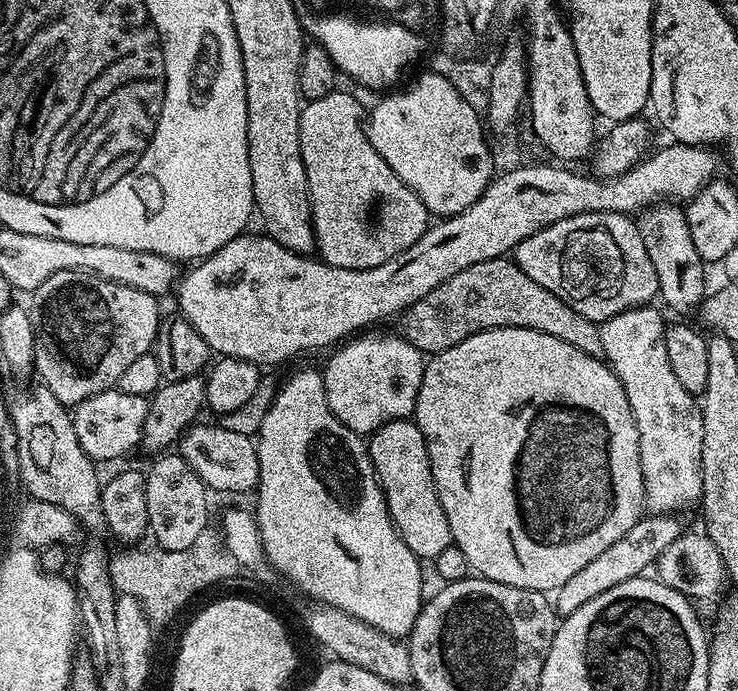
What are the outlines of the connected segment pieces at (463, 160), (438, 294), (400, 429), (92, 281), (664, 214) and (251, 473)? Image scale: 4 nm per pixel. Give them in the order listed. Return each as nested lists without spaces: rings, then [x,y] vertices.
[[[428,70],[425,76],[418,77],[409,88],[404,88],[401,92],[396,91],[398,90],[381,95],[384,97],[377,102],[376,109],[370,112],[370,119],[366,124],[370,142],[374,150],[382,154],[382,158],[390,168],[420,195],[433,217],[456,216],[474,202],[478,202],[480,195],[488,189],[488,185],[494,179],[494,171],[492,172],[494,152],[492,156],[487,142],[484,141],[486,128],[482,123],[481,113],[467,104],[454,86],[434,70]]]
[[[500,257],[488,259],[486,262],[475,263],[468,266],[459,274],[454,274],[441,286],[436,286],[425,298],[411,305],[403,315],[405,339],[411,341],[421,352],[435,355],[437,352],[444,352],[450,346],[454,346],[476,333],[492,329],[492,324],[502,327],[524,327],[534,329],[558,339],[568,342],[574,346],[583,347],[586,339],[590,337],[590,324],[584,316],[573,310],[572,306],[560,300],[553,292],[546,290],[521,270],[520,265],[513,259]]]
[[[415,419],[395,420],[371,433],[367,446],[376,467],[376,479],[380,481],[380,489],[388,503],[388,512],[400,536],[421,561],[435,561],[446,546],[453,544],[452,531],[432,477],[428,442],[422,430]]]
[[[62,270],[46,278],[42,286],[31,293],[30,315],[36,331],[35,375],[40,375],[43,387],[48,388],[65,406],[81,404],[94,394],[102,394],[107,388],[116,387],[126,366],[134,358],[152,352],[156,342],[156,331],[160,329],[162,313],[157,297],[146,294],[137,288],[116,284],[91,272]]]
[[[661,202],[641,211],[638,223],[643,239],[650,242],[647,245],[648,252],[654,262],[657,278],[660,279],[659,299],[664,299],[676,312],[684,312],[692,307],[695,309],[706,296],[706,289],[704,290],[706,264],[694,246],[685,209],[676,202]]]
[[[197,422],[191,425],[178,441],[178,454],[192,467],[204,487],[213,493],[251,493],[260,483],[261,465],[256,452],[256,440],[246,434],[234,434],[234,430],[226,430],[219,423]]]

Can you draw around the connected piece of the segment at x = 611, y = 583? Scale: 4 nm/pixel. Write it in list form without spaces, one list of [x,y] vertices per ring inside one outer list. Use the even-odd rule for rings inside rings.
[[[652,514],[647,518],[641,518],[625,536],[618,538],[618,542],[614,542],[614,546],[602,550],[602,554],[598,554],[598,558],[594,558],[594,562],[582,566],[582,570],[578,570],[578,574],[574,574],[574,578],[570,578],[563,586],[556,589],[554,607],[557,613],[561,617],[569,616],[587,600],[598,598],[598,594],[627,580],[637,579],[643,573],[640,571],[647,564],[655,565],[659,556],[666,550],[666,546],[674,542],[682,533],[682,527],[676,520],[679,519],[672,514]]]

